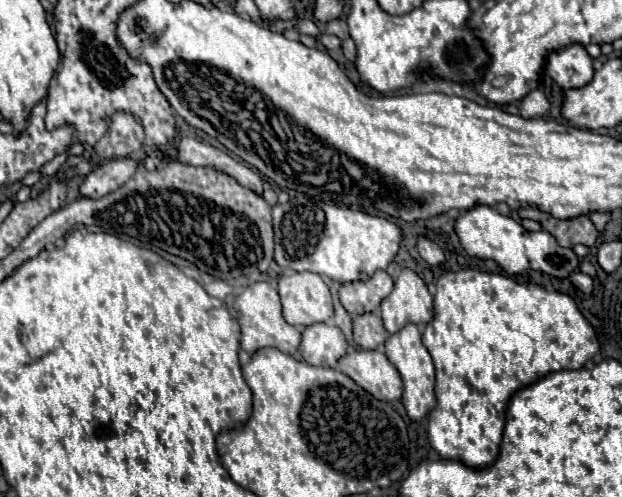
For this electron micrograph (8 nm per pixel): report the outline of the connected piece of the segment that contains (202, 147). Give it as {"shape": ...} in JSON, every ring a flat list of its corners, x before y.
{"shape":[[182,138,176,146,176,158,180,158,180,162,184,164,192,164,192,166,212,166,232,178,236,178,236,182,240,182,242,186,250,188,256,194,262,194,262,178,252,172,248,166,244,166,242,162,234,160,230,154,198,142,194,138]]}

